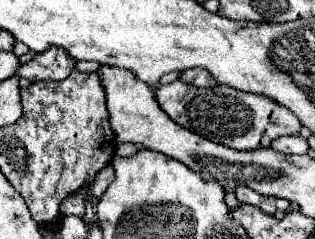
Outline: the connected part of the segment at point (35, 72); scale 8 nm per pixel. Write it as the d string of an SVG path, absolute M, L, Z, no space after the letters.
M59 46L45 50L43 54L35 54L35 58L27 64L21 64L17 76L27 78L31 82L39 80L65 80L75 68L75 60Z

